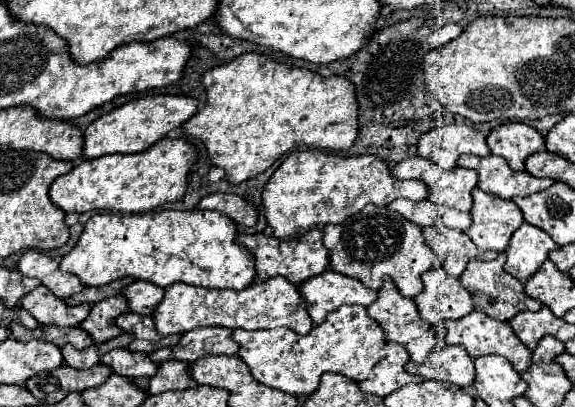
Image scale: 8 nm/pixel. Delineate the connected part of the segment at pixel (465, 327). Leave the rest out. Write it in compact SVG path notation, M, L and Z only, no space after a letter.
M474 310L472 314L460 318L460 320L446 320L444 322L448 334L446 334L446 344L460 344L466 346L468 354L472 358L478 356L486 356L486 354L500 354L504 358L508 358L512 362L512 366L522 374L530 368L530 360L532 360L532 350L526 348L518 336L512 332L508 322L498 322L494 318L490 318L488 314L482 314L480 310Z

